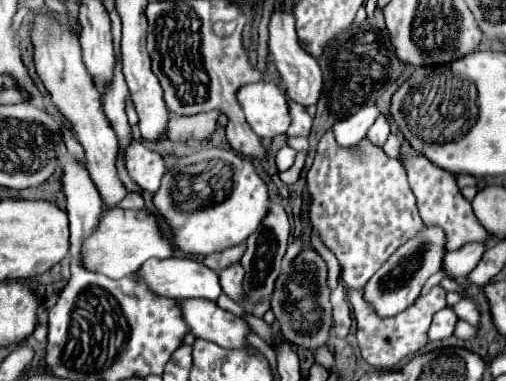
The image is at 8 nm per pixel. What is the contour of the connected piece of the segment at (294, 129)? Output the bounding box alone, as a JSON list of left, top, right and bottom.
[287,96,311,136]

